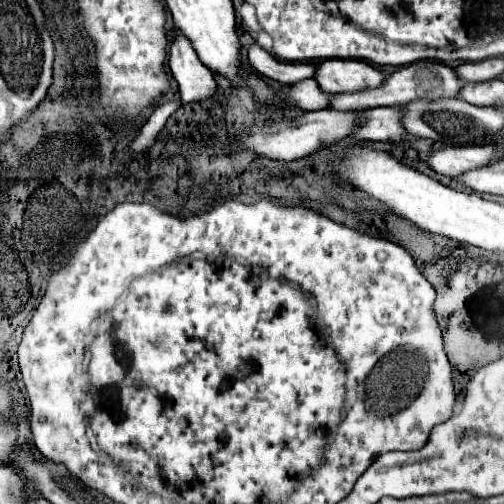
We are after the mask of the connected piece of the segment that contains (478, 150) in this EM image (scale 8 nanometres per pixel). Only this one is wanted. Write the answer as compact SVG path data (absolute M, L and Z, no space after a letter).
M467 145L467 147L445 147L429 155L427 163L433 171L443 173L447 177L461 175L463 171L471 171L475 167L483 167L483 163L491 163L499 151L493 145Z

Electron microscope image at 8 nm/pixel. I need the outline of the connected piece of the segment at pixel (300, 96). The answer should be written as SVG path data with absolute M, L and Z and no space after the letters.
M305 79L301 83L291 85L289 95L285 97L285 101L289 105L297 105L305 111L319 111L319 109L327 109L327 99L331 99L331 93L325 93L319 89L319 85L315 83L315 79Z

